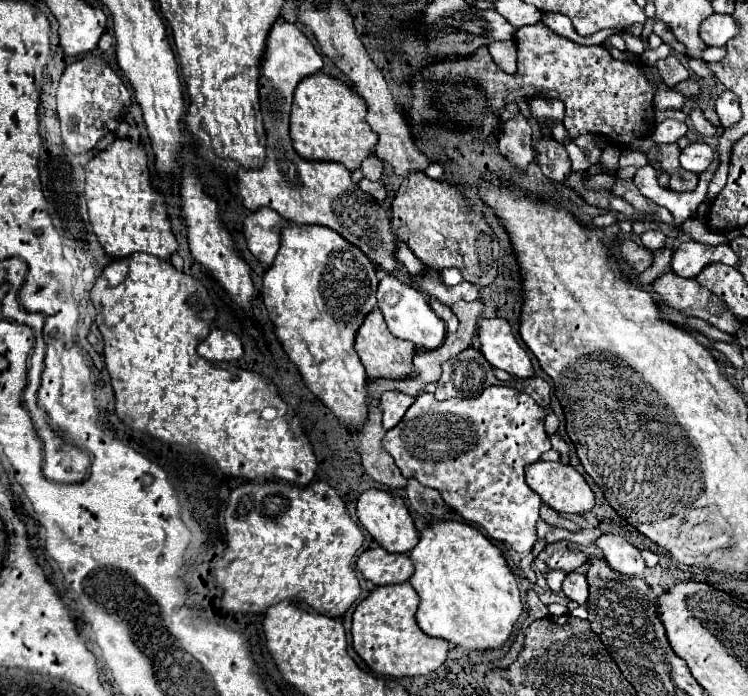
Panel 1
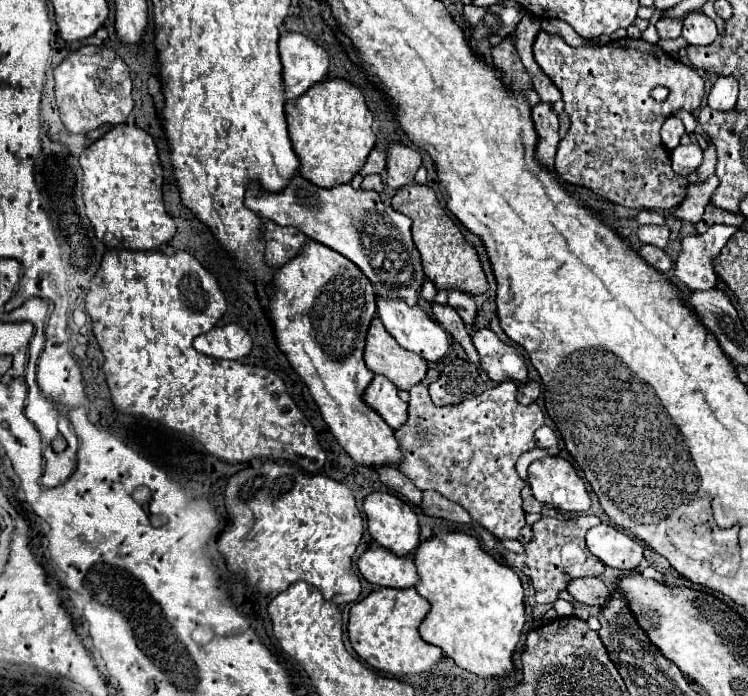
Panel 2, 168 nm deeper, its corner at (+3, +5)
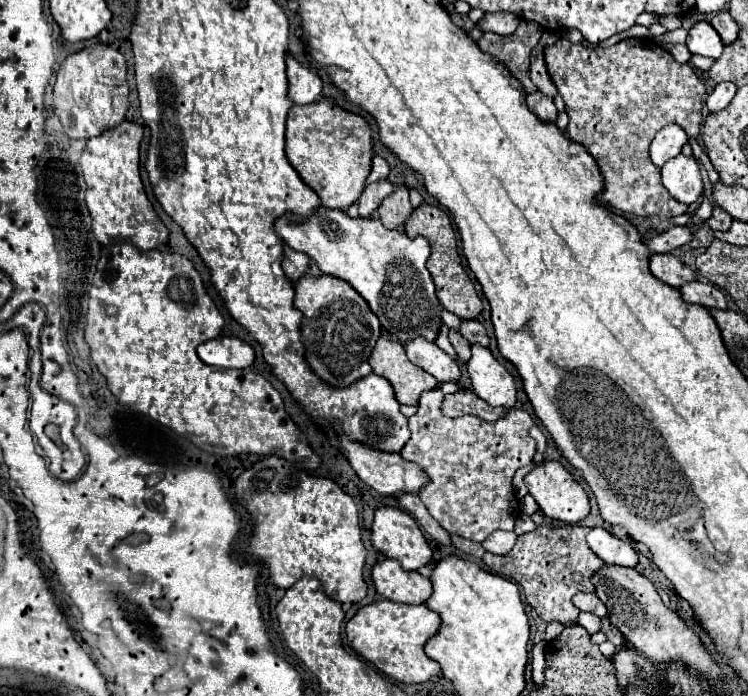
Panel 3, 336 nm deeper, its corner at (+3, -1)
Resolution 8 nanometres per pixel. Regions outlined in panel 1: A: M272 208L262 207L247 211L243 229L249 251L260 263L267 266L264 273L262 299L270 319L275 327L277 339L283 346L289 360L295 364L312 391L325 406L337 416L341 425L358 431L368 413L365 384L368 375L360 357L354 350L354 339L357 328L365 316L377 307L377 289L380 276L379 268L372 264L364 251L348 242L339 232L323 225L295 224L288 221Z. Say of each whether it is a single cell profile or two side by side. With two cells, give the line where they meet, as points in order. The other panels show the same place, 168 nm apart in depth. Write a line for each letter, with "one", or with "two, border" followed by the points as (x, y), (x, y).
A: two, border (283, 226), (280, 229), (278, 249), (269, 267)

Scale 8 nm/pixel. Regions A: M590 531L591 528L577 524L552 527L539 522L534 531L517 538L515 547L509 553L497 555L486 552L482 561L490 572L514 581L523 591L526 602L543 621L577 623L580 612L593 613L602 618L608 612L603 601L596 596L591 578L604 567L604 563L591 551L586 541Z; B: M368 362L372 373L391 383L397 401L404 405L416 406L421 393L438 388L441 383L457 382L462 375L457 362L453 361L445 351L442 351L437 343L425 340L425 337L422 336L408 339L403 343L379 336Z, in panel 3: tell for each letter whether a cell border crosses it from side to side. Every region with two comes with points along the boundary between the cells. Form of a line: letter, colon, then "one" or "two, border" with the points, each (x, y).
A: two, border (593, 592), (579, 591), (571, 599), (572, 604), (580, 611)
B: two, border (402, 343), (406, 356), (418, 367), (428, 372), (438, 384)

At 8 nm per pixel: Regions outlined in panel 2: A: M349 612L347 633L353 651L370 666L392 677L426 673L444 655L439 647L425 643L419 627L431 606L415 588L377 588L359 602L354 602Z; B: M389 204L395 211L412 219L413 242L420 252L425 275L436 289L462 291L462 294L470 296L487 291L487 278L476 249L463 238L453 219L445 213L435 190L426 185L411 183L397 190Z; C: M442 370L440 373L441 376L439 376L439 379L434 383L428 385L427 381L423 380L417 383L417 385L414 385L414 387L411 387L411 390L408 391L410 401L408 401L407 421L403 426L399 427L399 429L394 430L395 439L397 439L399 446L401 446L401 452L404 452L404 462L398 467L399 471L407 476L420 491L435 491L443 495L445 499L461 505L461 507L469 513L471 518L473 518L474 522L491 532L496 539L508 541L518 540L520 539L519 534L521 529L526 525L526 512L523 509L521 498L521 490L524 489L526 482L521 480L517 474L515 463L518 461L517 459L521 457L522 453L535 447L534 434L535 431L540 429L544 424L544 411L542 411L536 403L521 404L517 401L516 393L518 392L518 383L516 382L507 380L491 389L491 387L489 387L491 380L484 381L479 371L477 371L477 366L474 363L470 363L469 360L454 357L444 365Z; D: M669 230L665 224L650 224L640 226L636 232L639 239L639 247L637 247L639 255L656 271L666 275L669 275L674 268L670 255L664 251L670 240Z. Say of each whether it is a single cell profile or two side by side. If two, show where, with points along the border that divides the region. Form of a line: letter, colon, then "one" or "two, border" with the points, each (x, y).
A: one
B: one
C: two, border (428, 385), (429, 396), (438, 405), (452, 405), (475, 396), (483, 390), (491, 389)
D: two, border (639, 245), (648, 243), (663, 249)

